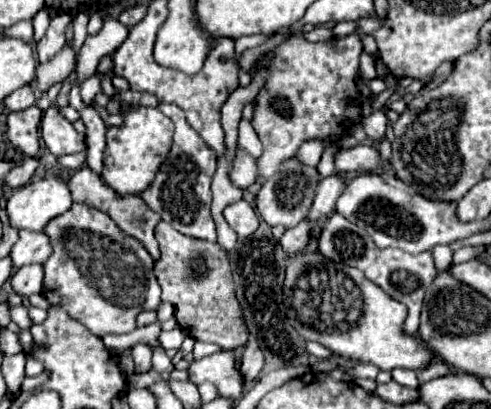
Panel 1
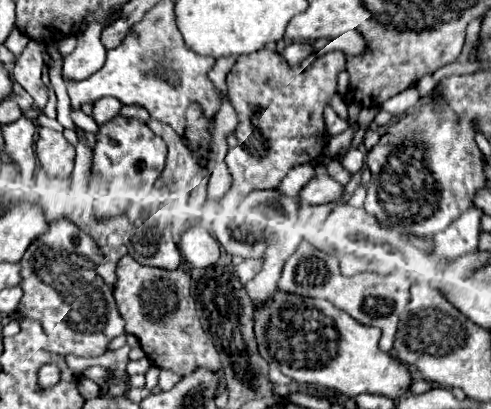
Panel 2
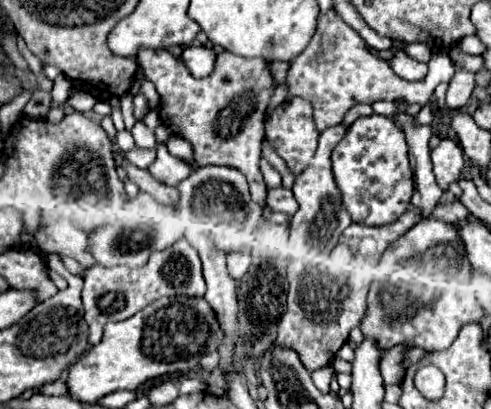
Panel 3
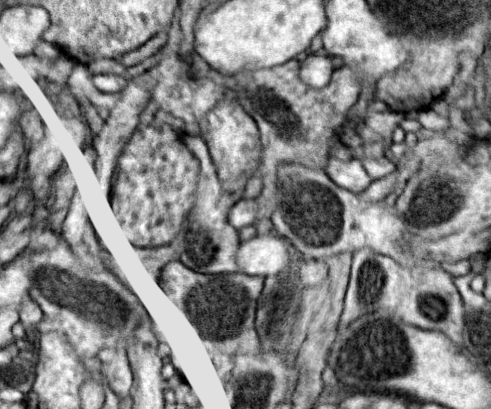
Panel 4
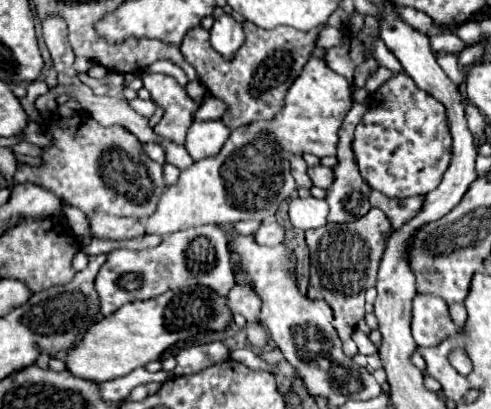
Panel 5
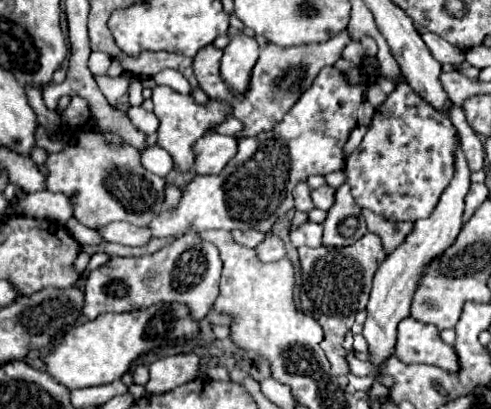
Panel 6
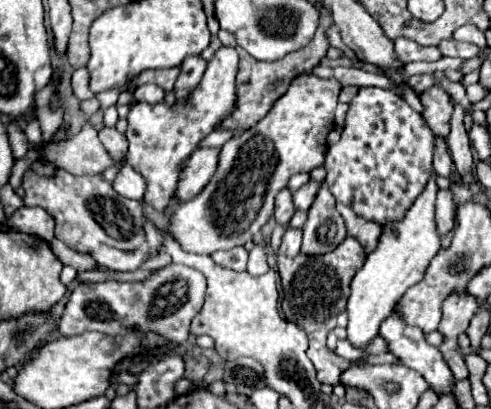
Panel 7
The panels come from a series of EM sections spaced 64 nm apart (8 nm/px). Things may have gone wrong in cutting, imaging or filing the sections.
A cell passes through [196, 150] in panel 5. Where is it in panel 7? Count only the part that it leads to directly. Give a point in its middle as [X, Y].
[196, 173]

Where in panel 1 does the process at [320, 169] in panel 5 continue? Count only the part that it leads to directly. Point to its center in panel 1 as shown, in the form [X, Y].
[243, 172]

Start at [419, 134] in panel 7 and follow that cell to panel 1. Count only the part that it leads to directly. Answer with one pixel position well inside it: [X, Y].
[133, 151]

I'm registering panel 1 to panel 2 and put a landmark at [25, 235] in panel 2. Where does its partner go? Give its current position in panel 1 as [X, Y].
[44, 209]

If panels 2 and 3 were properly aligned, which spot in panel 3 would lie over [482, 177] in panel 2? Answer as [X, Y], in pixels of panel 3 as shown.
[2, 168]

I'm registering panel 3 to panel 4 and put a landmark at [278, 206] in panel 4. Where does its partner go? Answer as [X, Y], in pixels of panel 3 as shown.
[254, 199]

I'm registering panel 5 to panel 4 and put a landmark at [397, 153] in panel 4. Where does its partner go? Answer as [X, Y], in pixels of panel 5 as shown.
[150, 112]

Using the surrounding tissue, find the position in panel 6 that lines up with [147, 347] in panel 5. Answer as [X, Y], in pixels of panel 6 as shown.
[125, 359]

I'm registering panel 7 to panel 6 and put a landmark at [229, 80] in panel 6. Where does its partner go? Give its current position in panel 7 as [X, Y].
[208, 93]

